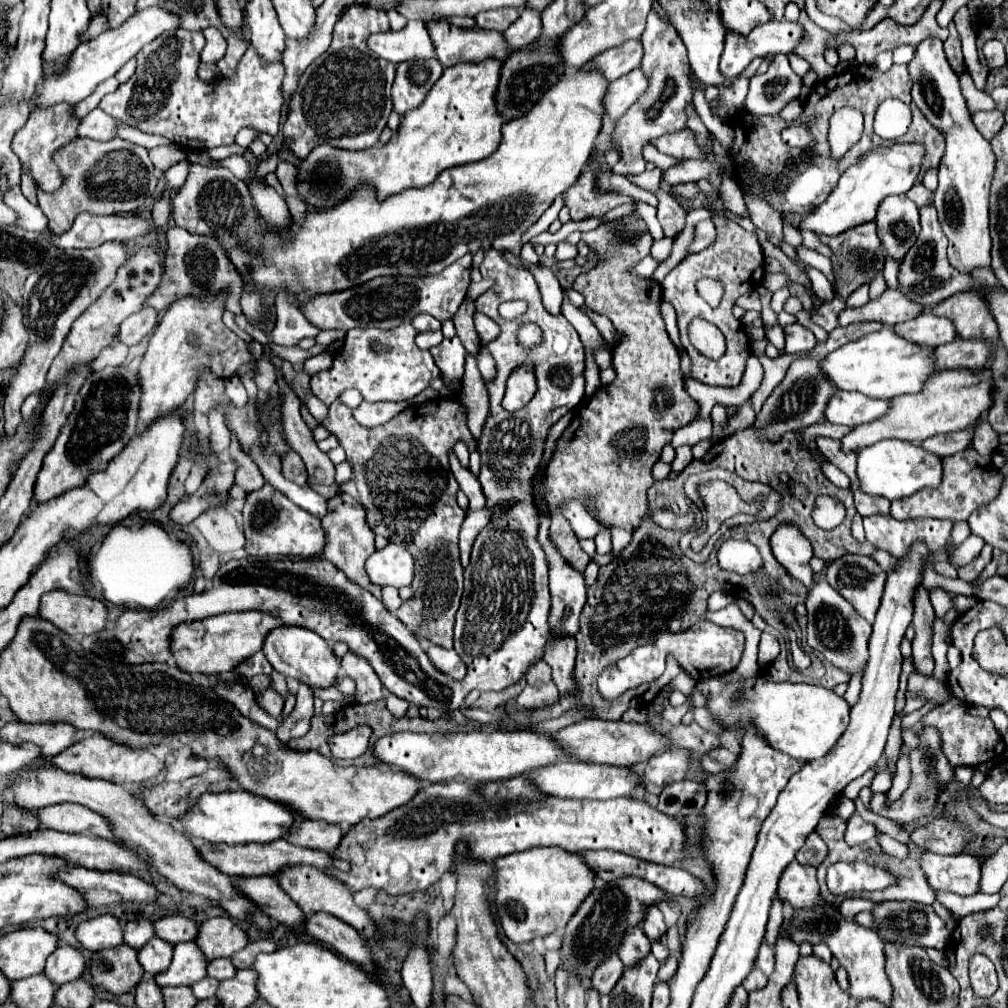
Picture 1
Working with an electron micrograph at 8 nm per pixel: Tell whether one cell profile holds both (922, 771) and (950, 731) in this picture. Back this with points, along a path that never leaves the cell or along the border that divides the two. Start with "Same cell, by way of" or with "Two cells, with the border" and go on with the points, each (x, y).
Two cells, with the border (924, 727), (931, 726), (938, 731), (944, 756), (947, 757), (949, 763), (954, 768)

